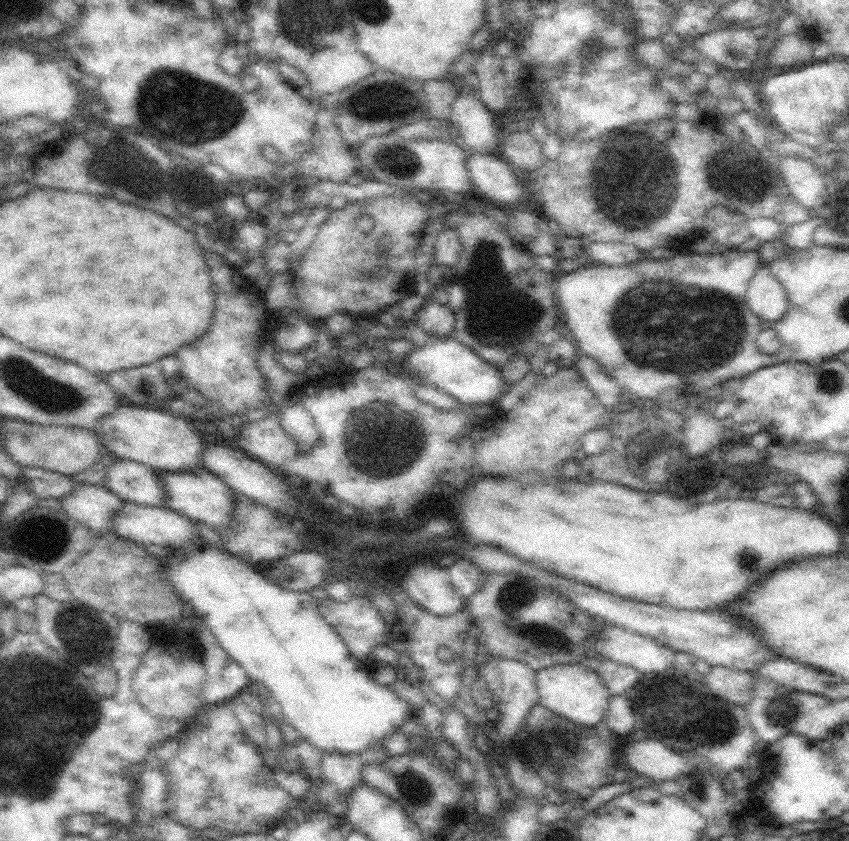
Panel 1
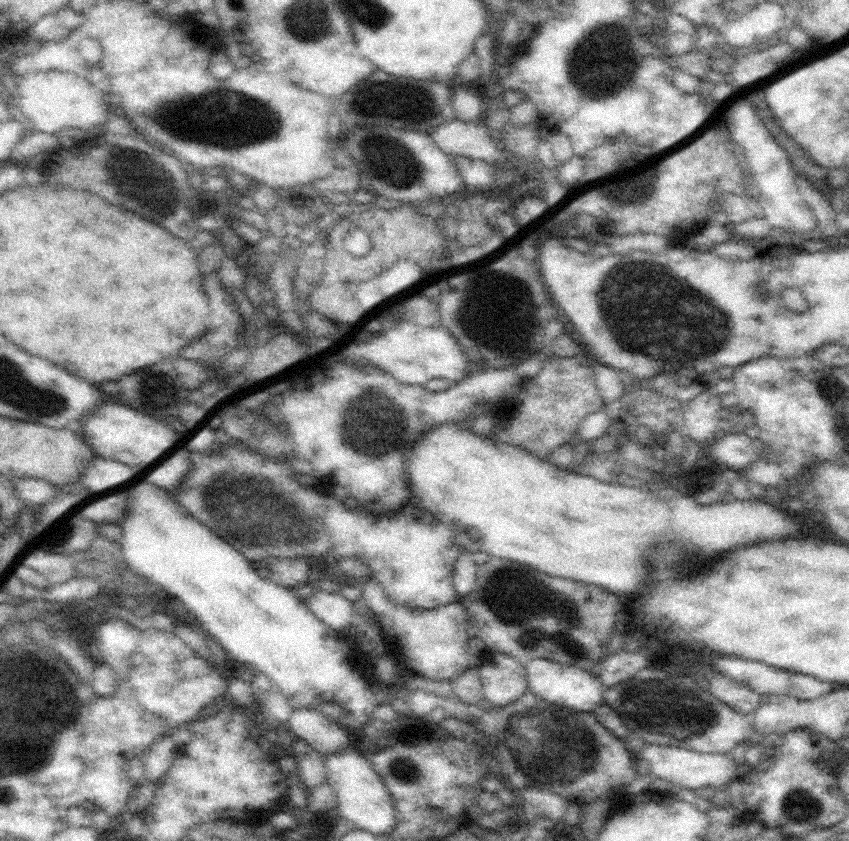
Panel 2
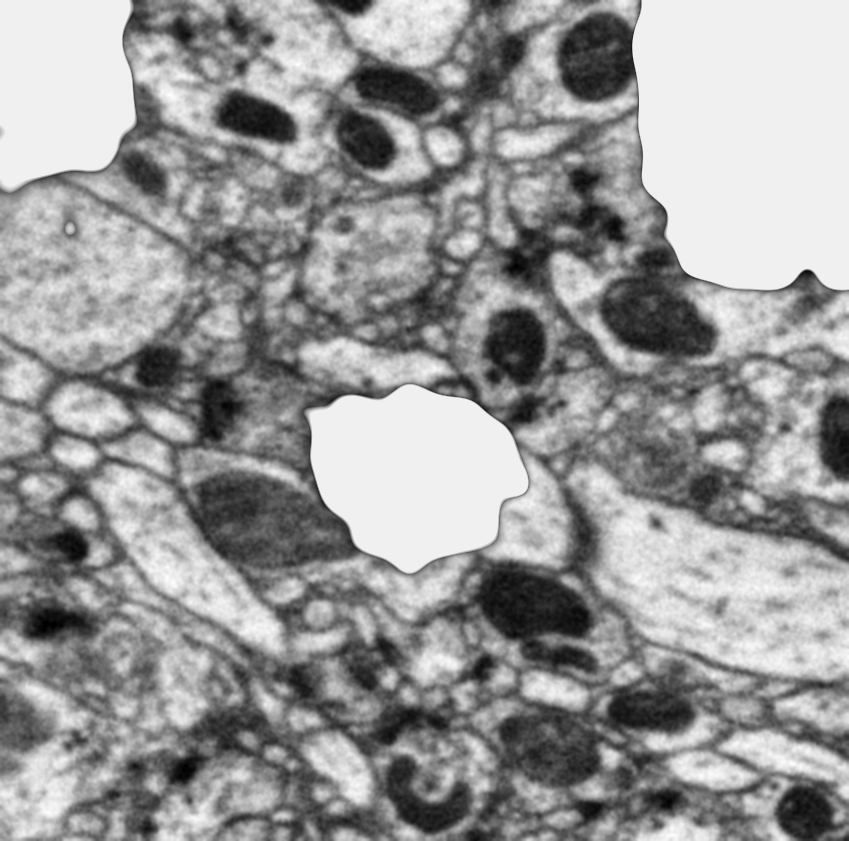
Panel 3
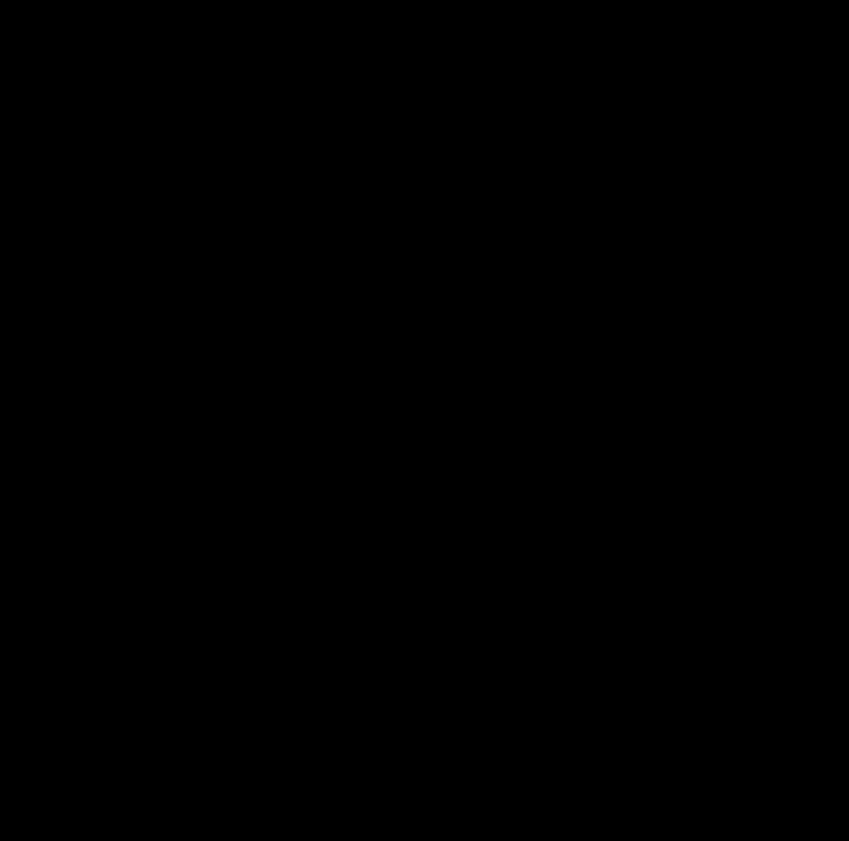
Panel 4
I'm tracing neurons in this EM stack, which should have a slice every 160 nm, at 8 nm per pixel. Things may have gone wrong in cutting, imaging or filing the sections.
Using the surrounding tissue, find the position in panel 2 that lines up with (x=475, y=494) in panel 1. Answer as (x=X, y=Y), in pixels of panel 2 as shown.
(x=469, y=486)

